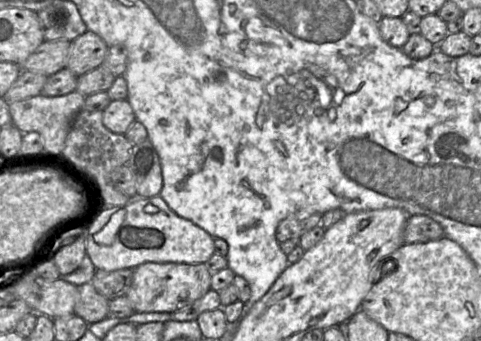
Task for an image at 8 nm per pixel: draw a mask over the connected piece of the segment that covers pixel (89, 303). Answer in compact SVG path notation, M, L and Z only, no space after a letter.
M91 283L77 287L77 301L74 314L88 324L93 324L107 318L109 300L99 294Z

